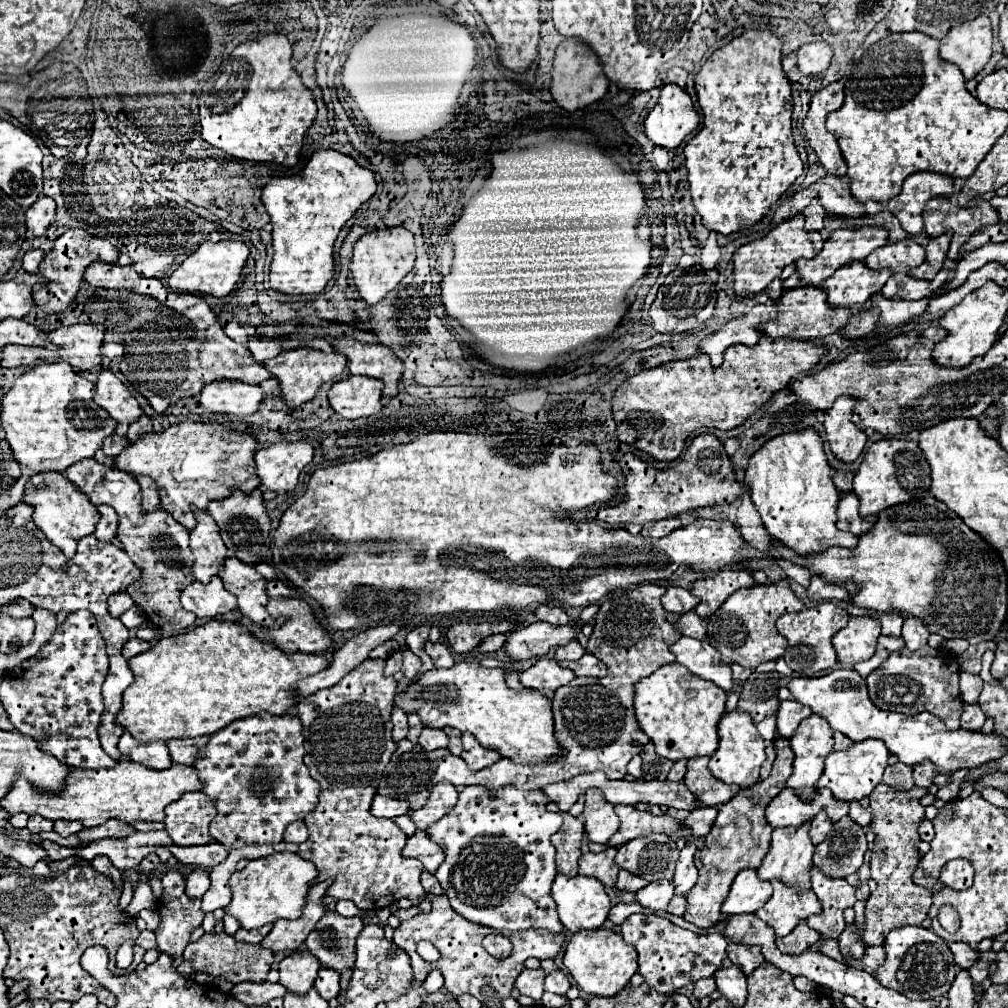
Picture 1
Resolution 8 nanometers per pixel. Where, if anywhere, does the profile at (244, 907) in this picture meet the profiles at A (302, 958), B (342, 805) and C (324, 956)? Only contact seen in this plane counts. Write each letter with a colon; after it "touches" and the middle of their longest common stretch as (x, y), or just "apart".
A: apart
B: touches (311, 862)
C: apart

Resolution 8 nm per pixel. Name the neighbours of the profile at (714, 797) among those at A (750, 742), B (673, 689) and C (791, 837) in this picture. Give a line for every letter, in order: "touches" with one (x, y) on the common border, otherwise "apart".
A: touches (718, 778)
B: touches (698, 756)
C: apart

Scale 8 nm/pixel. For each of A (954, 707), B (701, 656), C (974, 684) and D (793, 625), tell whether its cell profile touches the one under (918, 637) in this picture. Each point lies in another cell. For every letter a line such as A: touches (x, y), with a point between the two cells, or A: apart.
A: touches (915, 650)
B: apart
C: apart
D: apart

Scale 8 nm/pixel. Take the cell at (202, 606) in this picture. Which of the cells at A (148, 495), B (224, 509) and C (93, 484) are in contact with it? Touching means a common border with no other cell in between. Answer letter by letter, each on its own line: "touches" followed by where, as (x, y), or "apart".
A: apart
B: apart
C: touches (181, 603)

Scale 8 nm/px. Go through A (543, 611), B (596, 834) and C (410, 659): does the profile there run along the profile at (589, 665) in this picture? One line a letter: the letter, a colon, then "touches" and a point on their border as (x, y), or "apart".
A: apart
B: apart
C: apart

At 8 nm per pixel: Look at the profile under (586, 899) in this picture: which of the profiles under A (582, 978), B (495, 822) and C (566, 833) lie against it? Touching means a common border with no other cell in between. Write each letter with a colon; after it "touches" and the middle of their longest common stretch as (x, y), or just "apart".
A: touches (588, 929)
B: touches (556, 904)
C: touches (567, 876)

